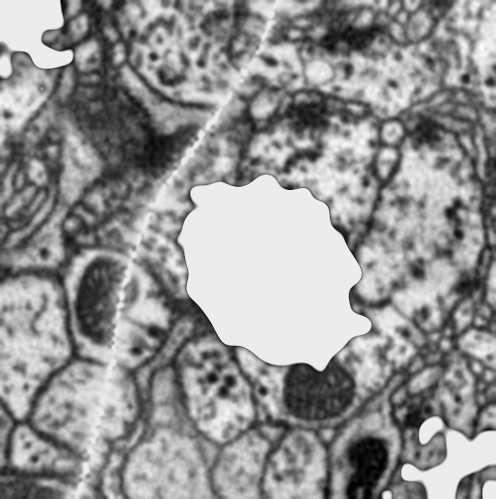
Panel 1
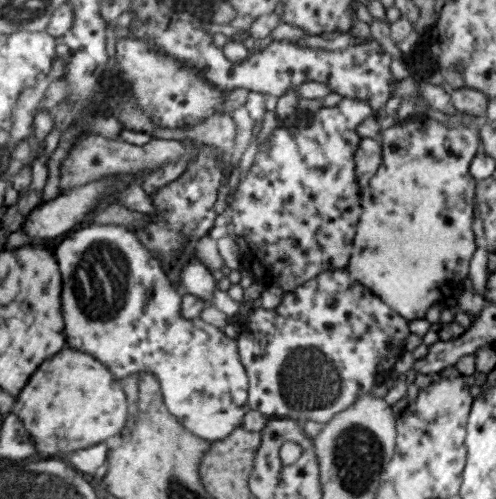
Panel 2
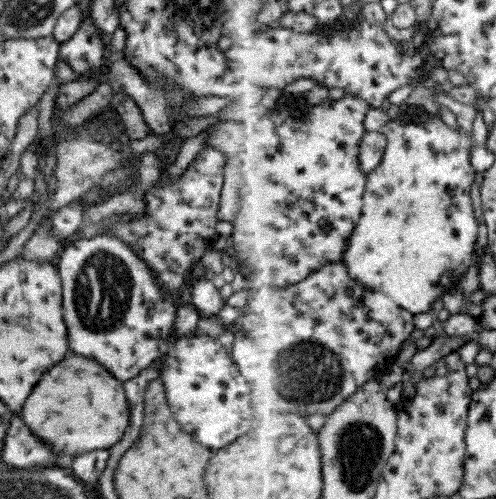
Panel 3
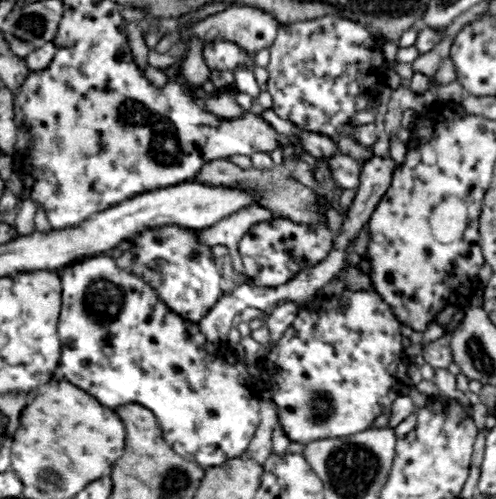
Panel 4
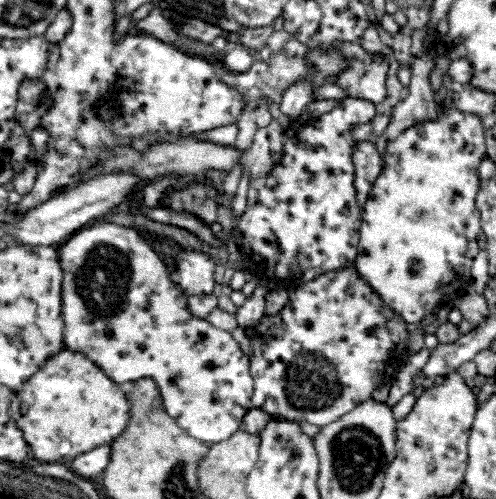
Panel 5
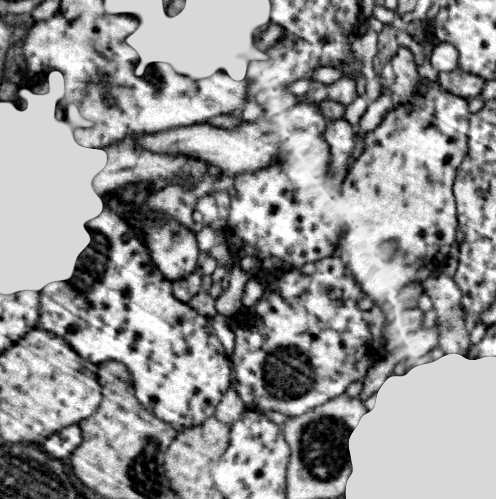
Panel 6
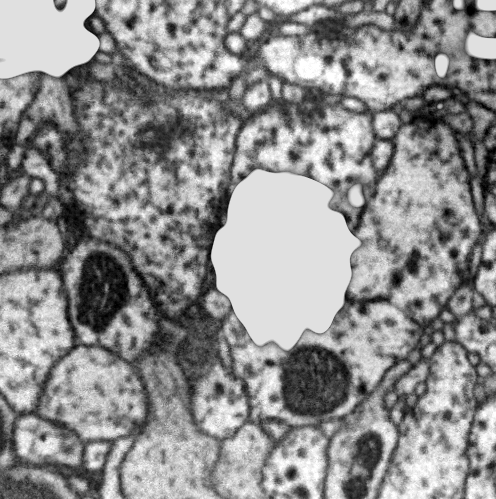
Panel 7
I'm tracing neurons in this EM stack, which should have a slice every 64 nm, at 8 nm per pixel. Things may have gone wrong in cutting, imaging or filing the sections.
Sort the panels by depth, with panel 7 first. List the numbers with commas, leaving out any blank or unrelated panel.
7, 1, 3, 2, 5, 6, 4

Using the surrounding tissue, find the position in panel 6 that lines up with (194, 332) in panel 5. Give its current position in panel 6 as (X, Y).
(172, 318)

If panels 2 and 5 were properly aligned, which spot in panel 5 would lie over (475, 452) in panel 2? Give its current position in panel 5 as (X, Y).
(478, 456)

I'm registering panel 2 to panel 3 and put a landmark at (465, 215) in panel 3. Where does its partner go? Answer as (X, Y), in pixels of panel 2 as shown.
(466, 223)

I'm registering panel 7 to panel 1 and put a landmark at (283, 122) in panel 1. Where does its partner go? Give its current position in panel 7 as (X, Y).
(273, 117)

